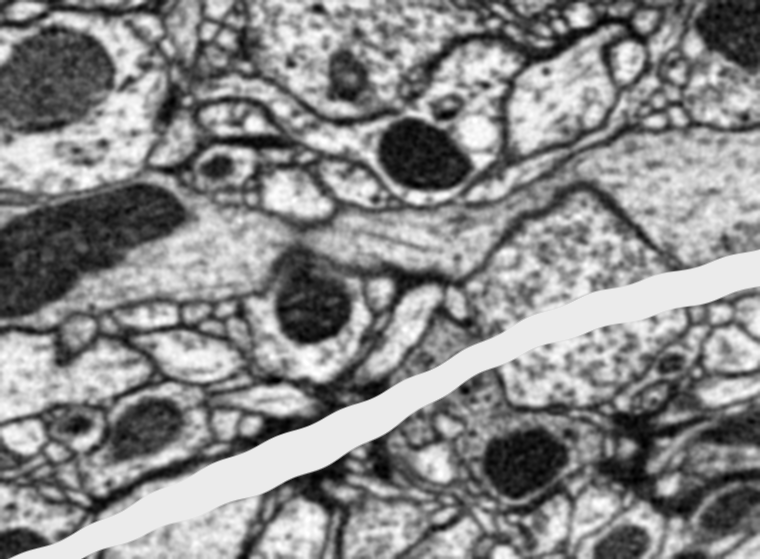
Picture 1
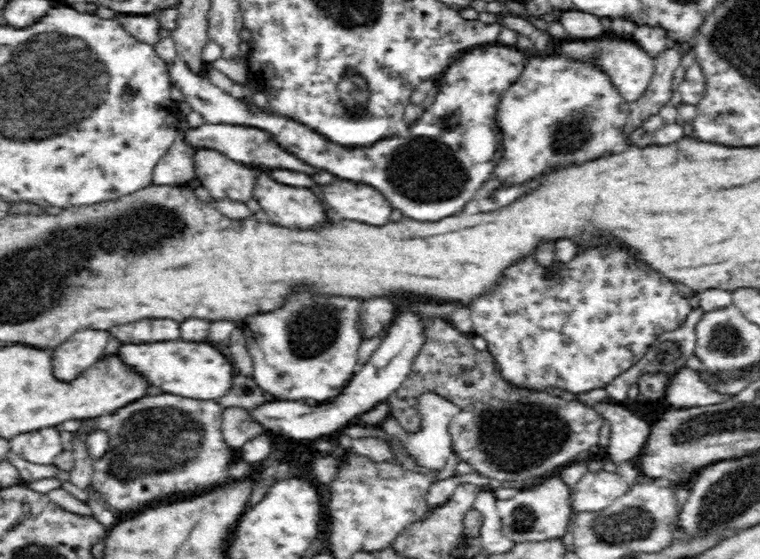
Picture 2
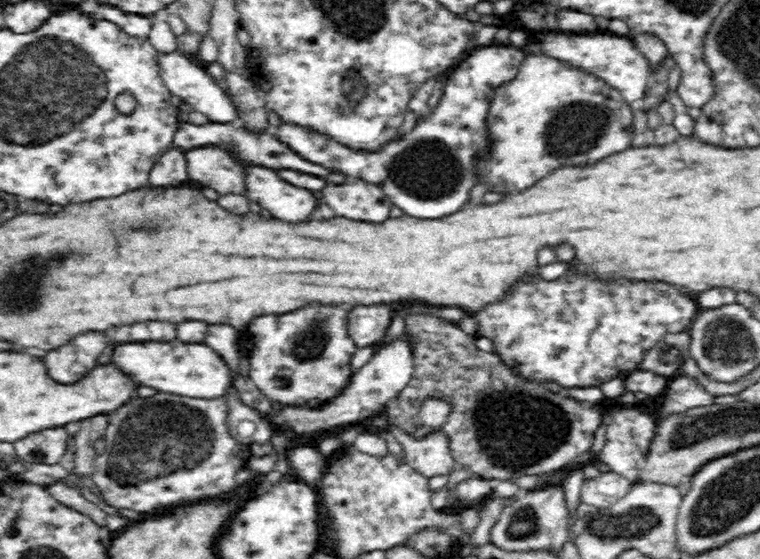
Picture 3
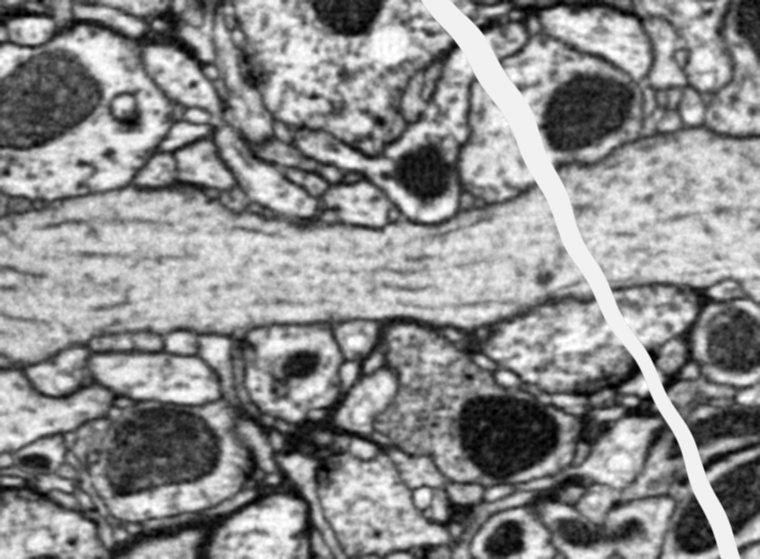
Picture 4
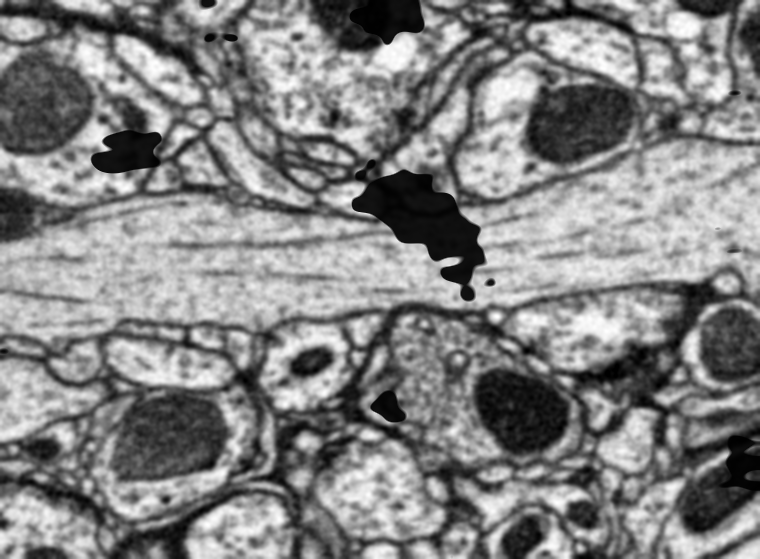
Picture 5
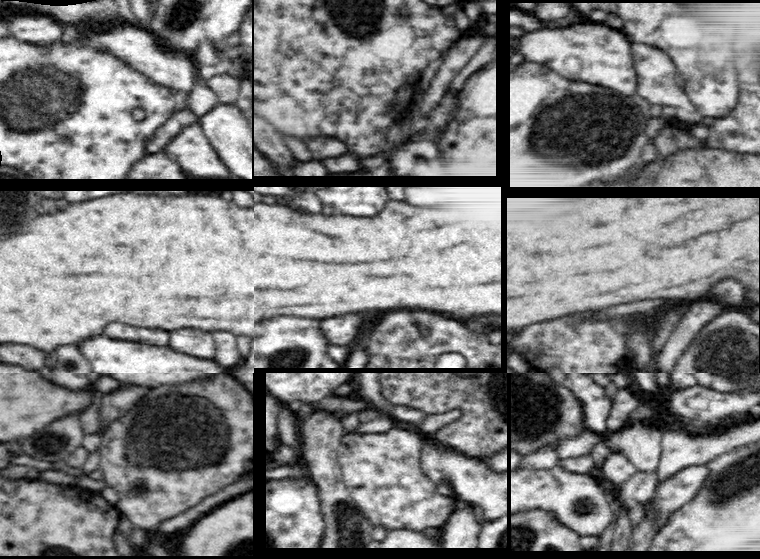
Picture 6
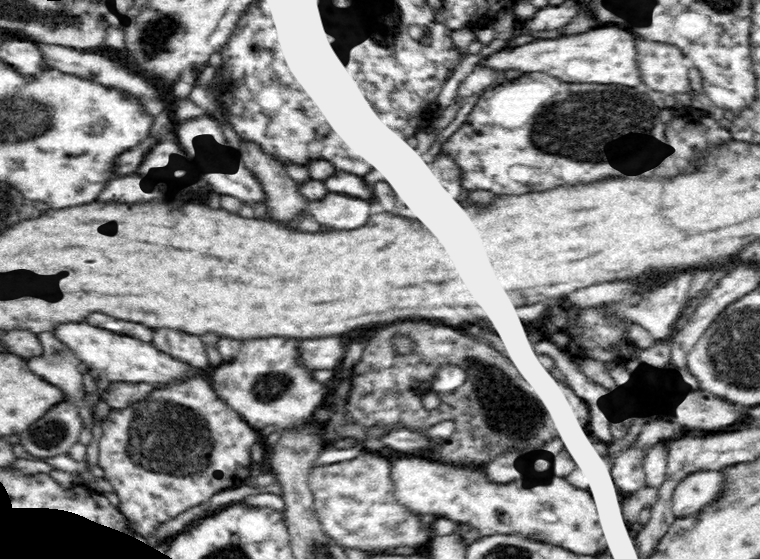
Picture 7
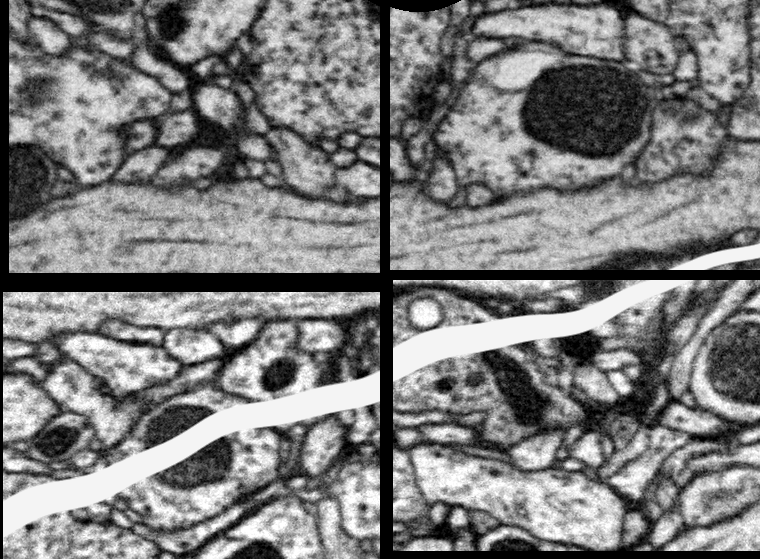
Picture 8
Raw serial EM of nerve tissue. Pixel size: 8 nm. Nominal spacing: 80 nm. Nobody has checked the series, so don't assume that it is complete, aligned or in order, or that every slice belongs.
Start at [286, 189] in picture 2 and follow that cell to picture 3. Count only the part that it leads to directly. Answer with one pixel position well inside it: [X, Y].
[289, 203]

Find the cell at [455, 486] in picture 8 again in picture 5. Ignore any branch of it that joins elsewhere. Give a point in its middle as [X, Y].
[583, 519]

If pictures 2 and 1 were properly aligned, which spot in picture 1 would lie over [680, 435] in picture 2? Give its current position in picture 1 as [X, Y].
[677, 450]

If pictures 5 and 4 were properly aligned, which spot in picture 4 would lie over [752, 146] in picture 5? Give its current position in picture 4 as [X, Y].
[757, 141]

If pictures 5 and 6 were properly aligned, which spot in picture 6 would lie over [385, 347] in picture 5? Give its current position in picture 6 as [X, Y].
[372, 345]

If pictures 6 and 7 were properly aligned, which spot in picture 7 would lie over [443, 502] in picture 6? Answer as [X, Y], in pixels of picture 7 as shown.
[428, 524]

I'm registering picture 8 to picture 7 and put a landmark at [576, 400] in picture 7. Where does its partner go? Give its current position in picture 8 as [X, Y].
[580, 410]

